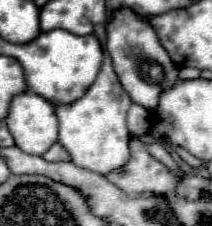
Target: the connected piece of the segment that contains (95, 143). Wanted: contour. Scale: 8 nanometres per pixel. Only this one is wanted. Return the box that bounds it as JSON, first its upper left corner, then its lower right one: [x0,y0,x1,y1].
[56,51,132,175]

